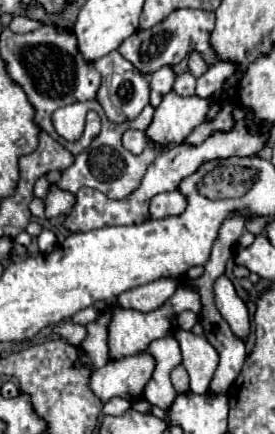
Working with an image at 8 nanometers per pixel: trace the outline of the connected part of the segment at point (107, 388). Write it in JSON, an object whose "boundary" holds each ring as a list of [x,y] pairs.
{"boundary":[[[149,353],[123,357],[119,361],[109,361],[101,369],[95,369],[91,373],[89,387],[103,403],[113,397],[123,397],[133,403],[143,395],[143,387],[151,379],[153,369],[155,359]]]}

